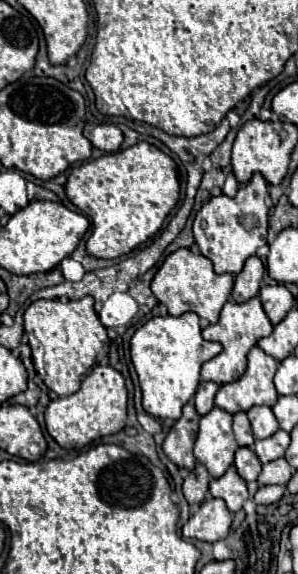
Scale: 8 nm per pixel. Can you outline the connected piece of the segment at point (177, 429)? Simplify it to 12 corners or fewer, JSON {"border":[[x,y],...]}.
{"border":[[188,403],[164,439],[166,457],[192,471],[200,415]]}

